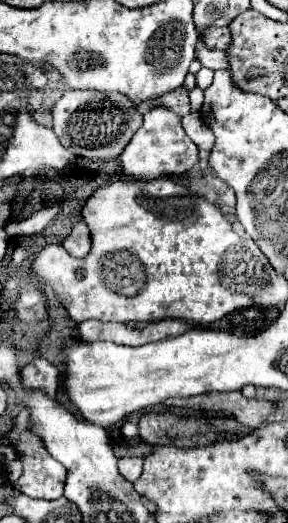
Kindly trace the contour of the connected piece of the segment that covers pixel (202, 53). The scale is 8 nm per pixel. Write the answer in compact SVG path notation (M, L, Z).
M199 48L197 50L197 58L203 66L211 68L211 70L219 70L219 68L229 68L229 58L225 52L221 50L209 50L209 48Z

